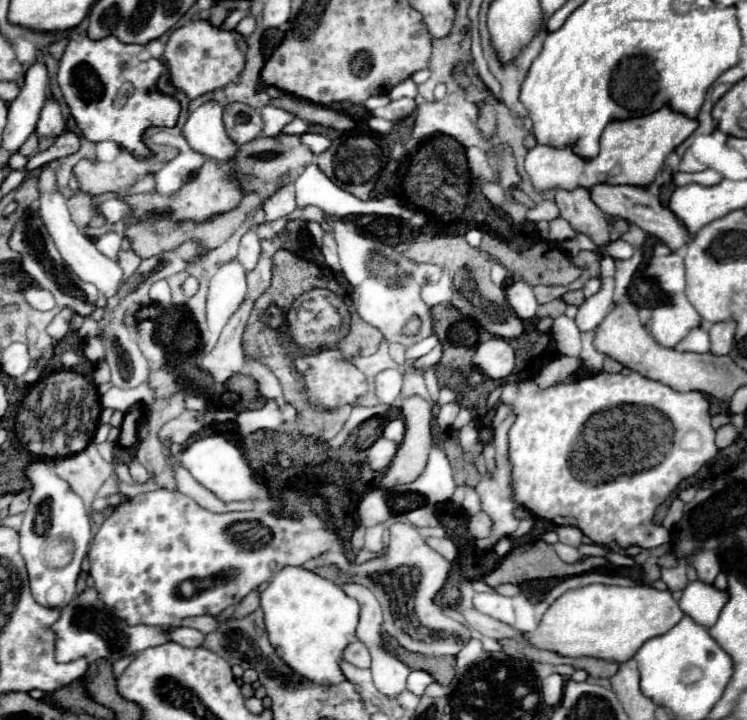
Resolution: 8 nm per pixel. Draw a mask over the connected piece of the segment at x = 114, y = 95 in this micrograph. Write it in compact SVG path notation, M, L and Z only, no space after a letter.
M106 37L102 41L82 39L82 41L70 41L58 69L58 83L64 95L64 101L70 107L70 115L76 121L76 127L80 129L80 135L92 143L100 141L114 141L118 147L126 149L128 153L134 153L134 157L146 157L150 159L154 153L144 143L144 135L150 129L156 127L174 127L180 117L180 101L174 95L156 91L156 85L160 77L166 73L166 65L162 59L150 57L146 61L140 59L140 55L146 51L144 45L128 45L118 41L118 37Z

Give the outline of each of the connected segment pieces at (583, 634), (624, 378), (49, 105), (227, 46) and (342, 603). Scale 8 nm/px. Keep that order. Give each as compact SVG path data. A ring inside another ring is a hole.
M588 585L582 589L574 589L564 593L542 617L542 623L536 631L526 633L526 639L538 649L550 649L564 657L598 657L598 659L612 659L612 661L628 661L636 655L636 651L644 645L644 641L658 637L672 629L684 613L680 611L678 603L674 601L670 591L658 591L654 587L616 587L616 585Z
M598 373L580 381L556 383L548 389L538 389L532 381L520 383L518 389L504 385L502 401L512 403L516 413L516 421L510 429L514 499L536 517L582 529L584 535L600 545L616 541L622 549L634 543L652 549L668 543L668 529L652 523L656 507L670 497L680 481L692 477L716 455L714 429L710 425L710 395L704 391L680 393L640 373ZM688 435L698 437L698 447L684 445Z
M54 99L46 101L42 113L40 113L40 119L38 119L38 125L36 125L36 135L40 139L48 139L48 137L58 137L64 133L64 119L62 119L62 113L60 113L60 107L56 105Z
M194 19L170 35L164 61L170 65L172 85L182 89L190 99L196 99L204 93L240 81L248 61L248 41L238 31L216 27L208 19Z
M284 567L270 585L262 591L262 611L264 623L268 631L268 639L274 645L276 653L282 657L286 665L294 669L302 679L308 679L314 685L340 685L346 677L342 677L340 661L344 649L352 643L356 635L356 627L360 621L360 605L352 597L348 597L338 585L326 581L324 577L306 571L302 567Z

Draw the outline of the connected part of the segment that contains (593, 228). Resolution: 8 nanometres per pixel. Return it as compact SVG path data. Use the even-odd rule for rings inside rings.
M578 185L578 187L574 187L572 191L568 191L568 189L552 189L552 193L554 193L554 203L556 203L558 209L560 209L560 215L572 225L574 231L586 233L586 235L592 237L598 245L608 243L606 213L602 213L602 211L594 205L594 201L590 199L590 193L588 193L586 187L580 187L580 185Z

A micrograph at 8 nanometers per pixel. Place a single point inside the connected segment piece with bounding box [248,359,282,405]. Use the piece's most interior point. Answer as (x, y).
(269, 387)

